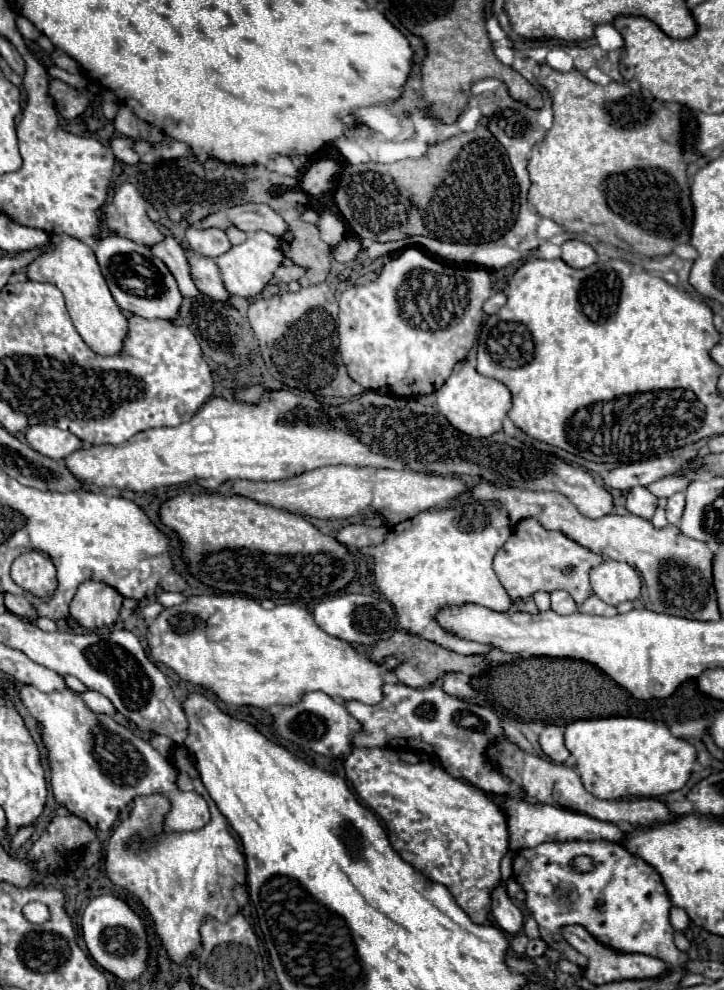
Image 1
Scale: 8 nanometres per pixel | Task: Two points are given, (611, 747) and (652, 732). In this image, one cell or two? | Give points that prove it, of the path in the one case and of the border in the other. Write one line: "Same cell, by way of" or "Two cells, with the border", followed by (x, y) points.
Same cell, by way of (630, 739)

